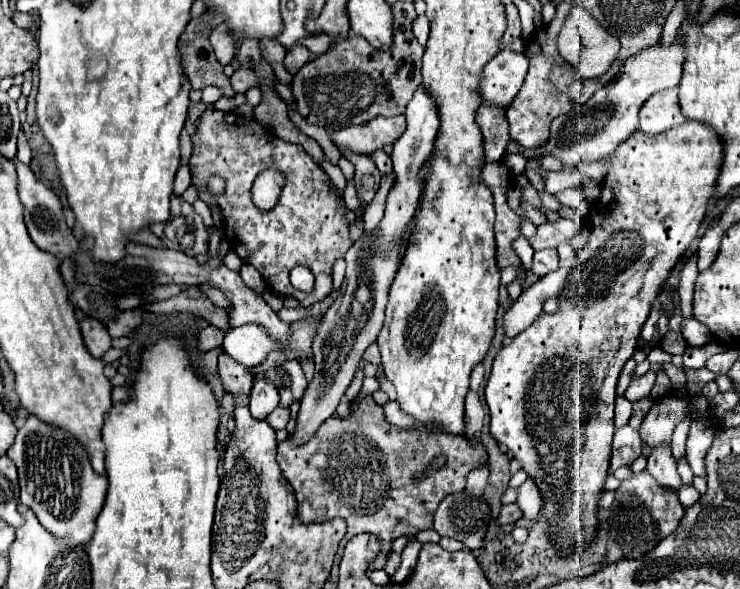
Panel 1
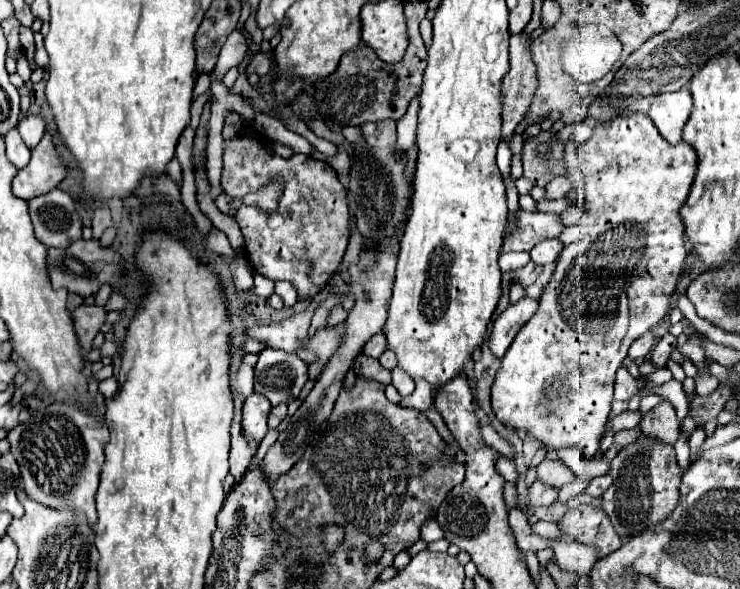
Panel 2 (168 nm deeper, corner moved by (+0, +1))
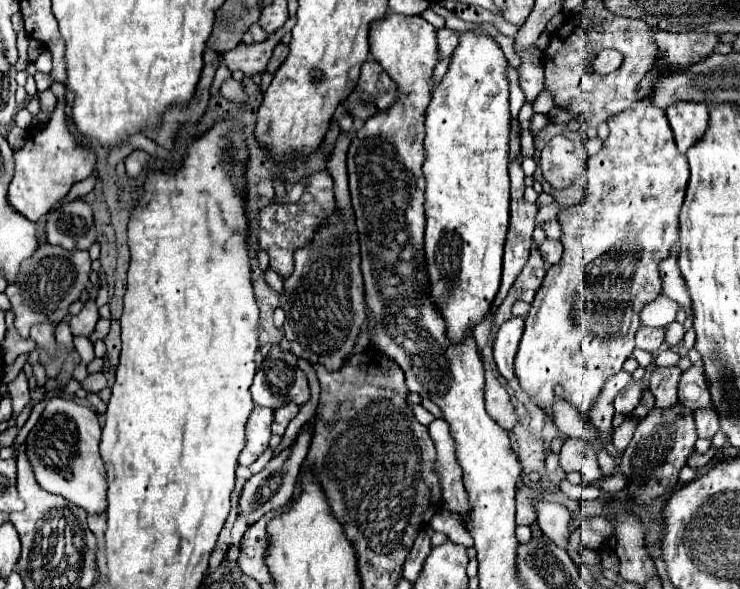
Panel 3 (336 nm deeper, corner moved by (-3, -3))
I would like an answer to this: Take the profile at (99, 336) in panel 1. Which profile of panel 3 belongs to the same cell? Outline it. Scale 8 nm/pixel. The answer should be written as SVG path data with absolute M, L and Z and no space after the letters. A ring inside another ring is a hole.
M87 301L83 305L83 309L75 317L71 317L69 325L71 325L71 331L75 337L87 337L89 339L95 331L97 321L99 321L99 311L95 307L95 301Z

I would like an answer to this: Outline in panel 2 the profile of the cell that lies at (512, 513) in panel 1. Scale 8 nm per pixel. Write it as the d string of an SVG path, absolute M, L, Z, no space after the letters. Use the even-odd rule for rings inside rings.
M536 479L530 487L530 501L534 507L550 505L558 499L558 489L552 489L550 485L544 485L540 479Z

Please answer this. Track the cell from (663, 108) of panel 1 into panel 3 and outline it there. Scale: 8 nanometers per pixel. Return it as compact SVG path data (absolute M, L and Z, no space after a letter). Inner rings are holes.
M679 101L665 109L671 131L675 135L675 143L681 153L687 153L687 149L701 137L701 133L707 129L709 119L709 107L699 101Z

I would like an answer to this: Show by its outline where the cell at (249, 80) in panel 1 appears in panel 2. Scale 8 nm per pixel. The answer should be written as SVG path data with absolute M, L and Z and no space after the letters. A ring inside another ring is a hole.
M258 53L252 61L250 61L250 65L246 67L246 73L248 75L252 75L252 73L256 73L256 75L266 75L266 73L270 73L270 69L272 69L272 59L270 59L270 55L266 55L266 53Z

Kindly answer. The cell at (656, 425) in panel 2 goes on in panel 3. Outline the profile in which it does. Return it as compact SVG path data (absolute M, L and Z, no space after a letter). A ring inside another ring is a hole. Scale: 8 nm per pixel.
M655 367L649 379L649 391L655 397L657 409L673 409L679 403L677 397L677 381L681 369L679 367Z

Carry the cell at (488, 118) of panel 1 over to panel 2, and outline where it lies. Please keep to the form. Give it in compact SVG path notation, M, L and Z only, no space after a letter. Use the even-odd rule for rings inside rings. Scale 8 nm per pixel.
M524 31L510 37L510 71L504 77L504 111L502 111L502 137L508 139L518 123L524 119L528 105L532 103L532 93L536 91L536 65L532 65L532 55L528 53L528 41L532 41Z

